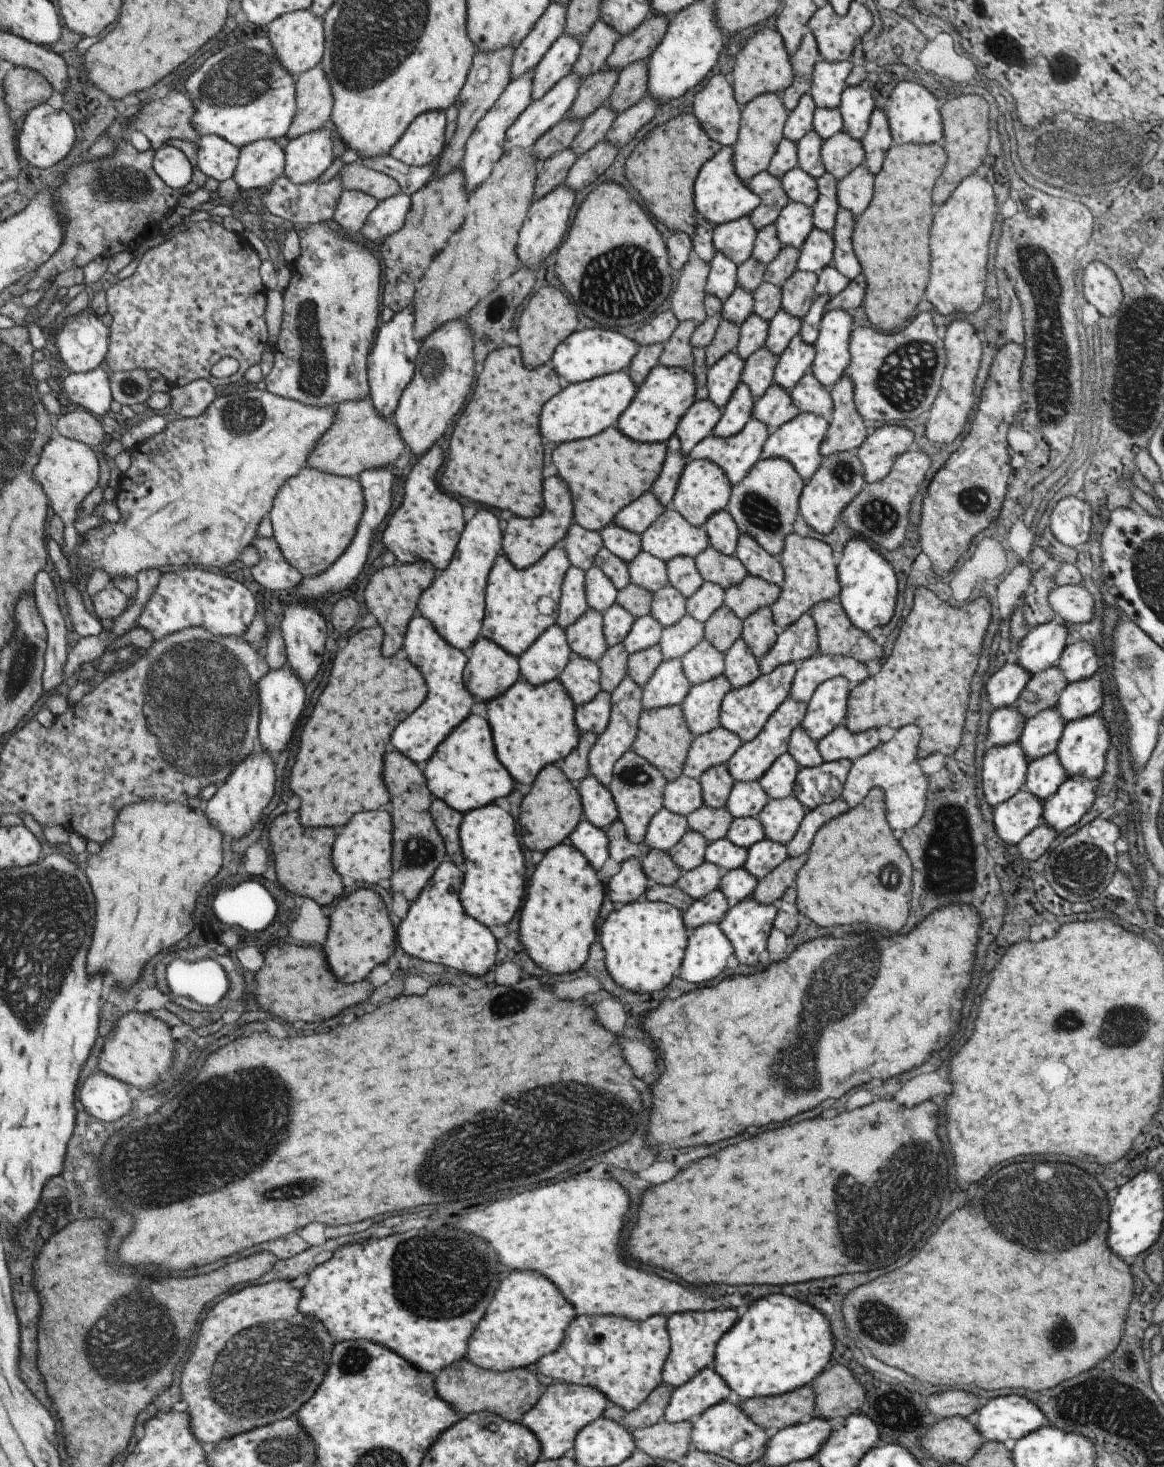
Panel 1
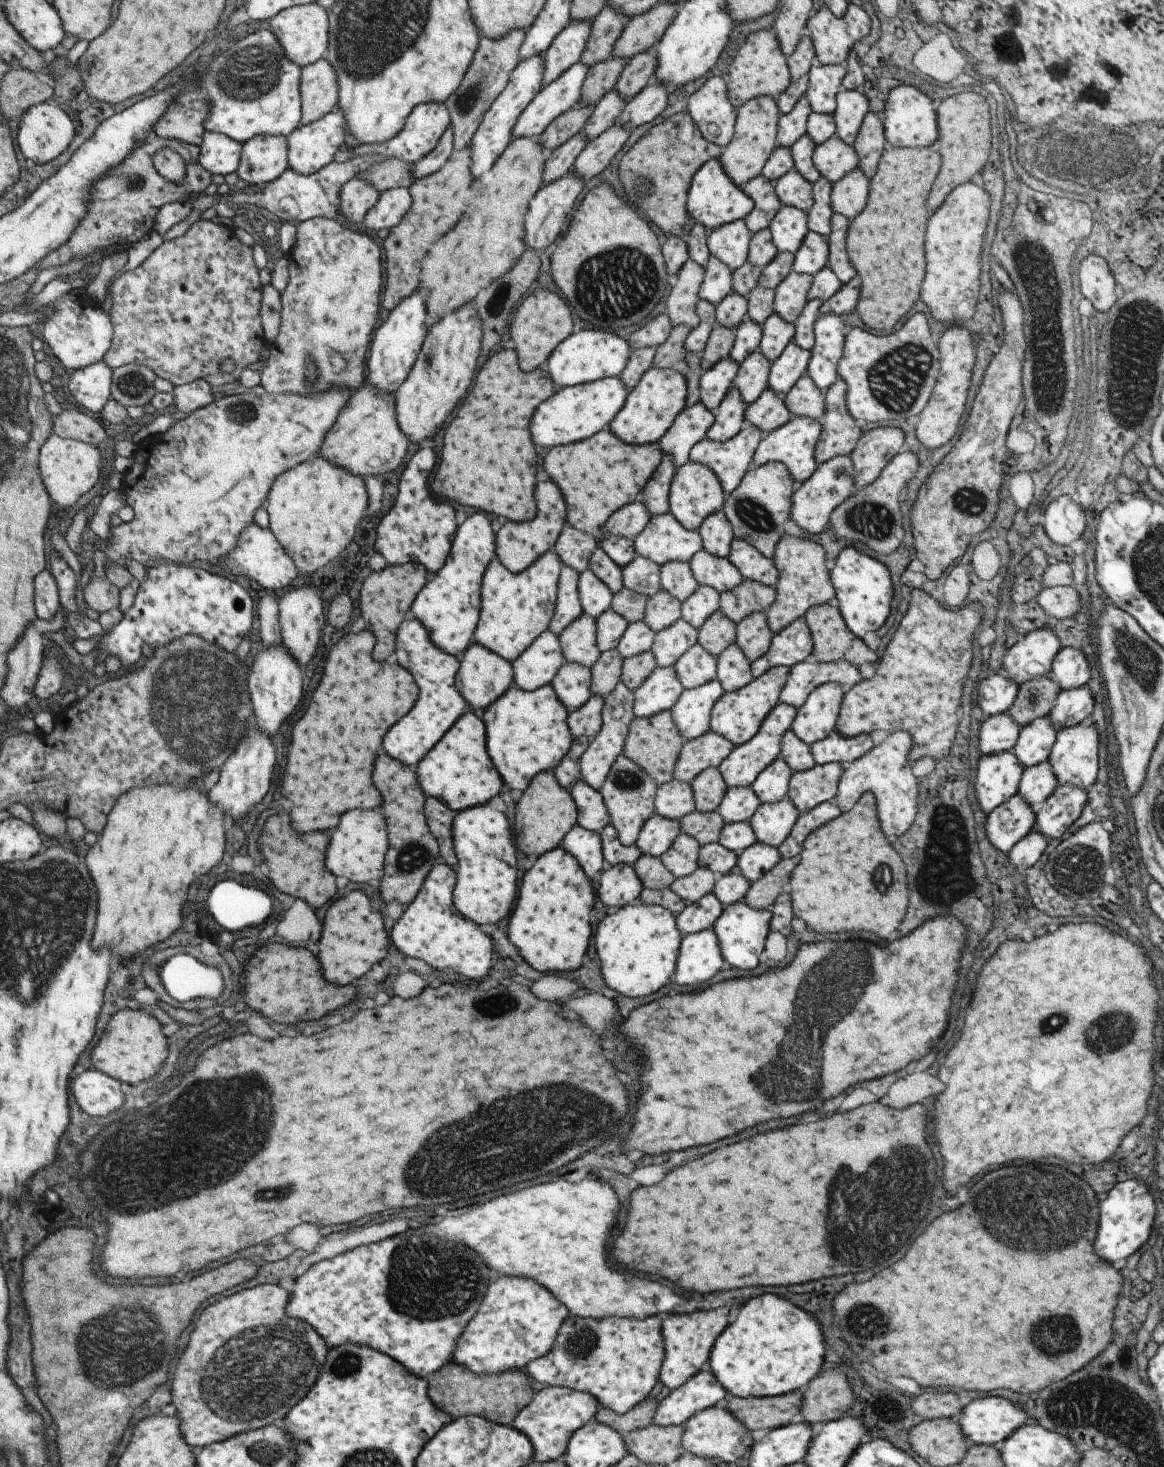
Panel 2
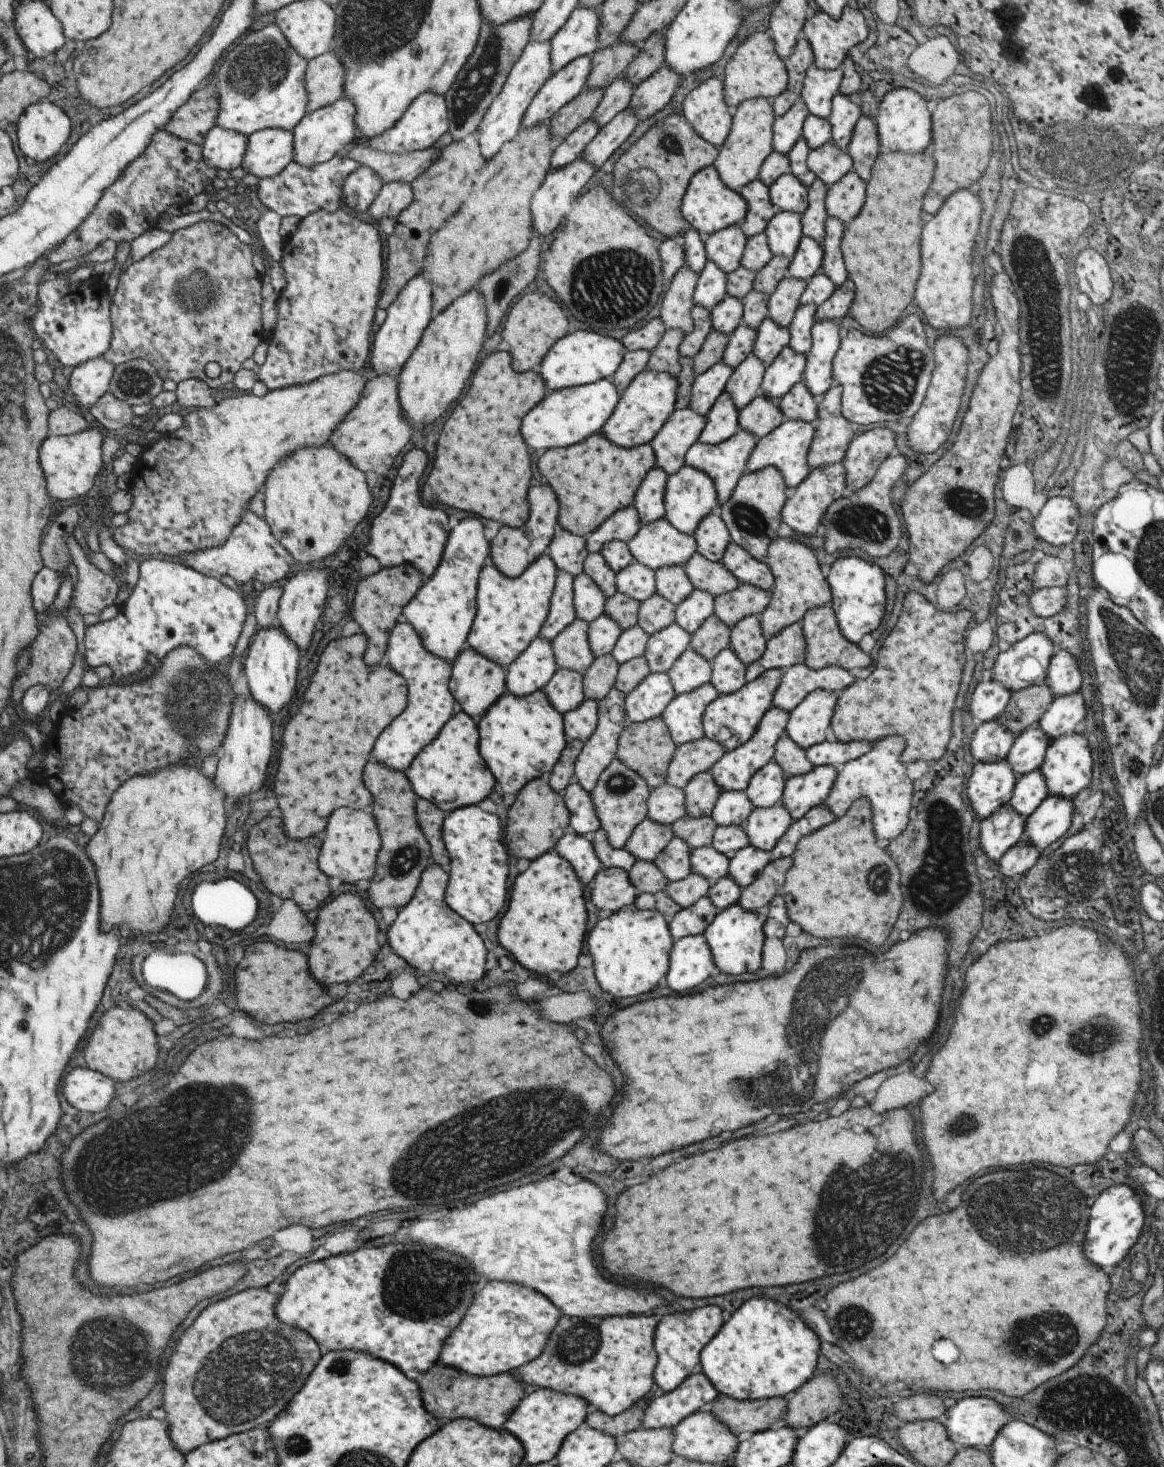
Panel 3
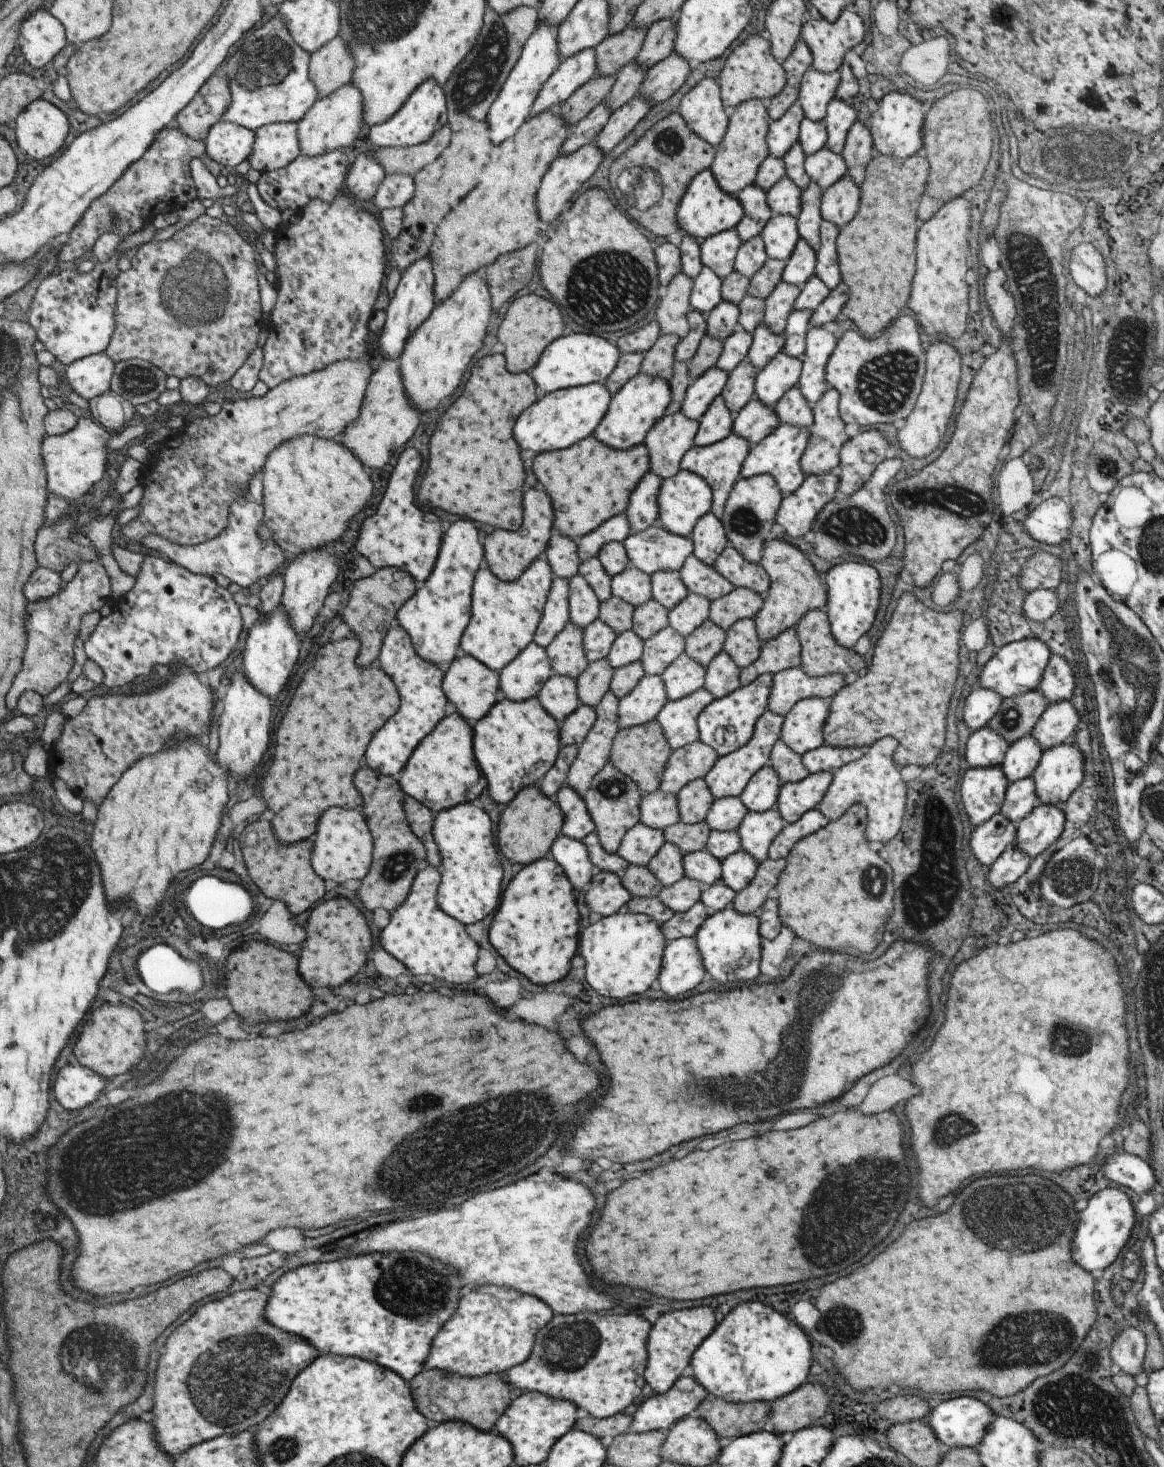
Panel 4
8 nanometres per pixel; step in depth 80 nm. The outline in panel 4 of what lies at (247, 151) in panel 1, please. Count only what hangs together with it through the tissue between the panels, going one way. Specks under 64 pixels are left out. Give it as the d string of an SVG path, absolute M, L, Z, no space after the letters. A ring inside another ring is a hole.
M277 123L256 130L256 141L248 162L263 174L287 168L301 154L298 123Z

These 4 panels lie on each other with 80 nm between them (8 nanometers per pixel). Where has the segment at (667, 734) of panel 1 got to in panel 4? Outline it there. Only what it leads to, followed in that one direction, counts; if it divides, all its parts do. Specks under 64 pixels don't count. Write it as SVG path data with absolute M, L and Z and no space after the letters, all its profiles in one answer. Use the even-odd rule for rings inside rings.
M653 719L640 725L619 729L613 737L608 760L618 771L636 782L644 796L660 785L662 772L670 754L671 748L663 731L658 722Z

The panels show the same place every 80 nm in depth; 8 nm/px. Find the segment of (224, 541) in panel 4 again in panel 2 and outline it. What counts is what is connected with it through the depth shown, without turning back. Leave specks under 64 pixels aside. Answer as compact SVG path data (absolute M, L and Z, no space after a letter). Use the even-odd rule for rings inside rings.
M256 522L242 533L238 547L214 566L221 572L234 578L237 573L253 578L261 587L273 592L280 592L301 578L296 562L290 557L285 547L277 540L276 534L269 529L261 528Z

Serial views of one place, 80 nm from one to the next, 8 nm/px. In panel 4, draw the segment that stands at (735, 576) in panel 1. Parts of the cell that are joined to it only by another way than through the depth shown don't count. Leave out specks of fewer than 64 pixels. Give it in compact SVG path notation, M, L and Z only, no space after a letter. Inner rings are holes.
M693 554L683 561L679 572L687 592L700 594L709 601L725 596L734 589L734 586L721 576L713 565L701 562Z

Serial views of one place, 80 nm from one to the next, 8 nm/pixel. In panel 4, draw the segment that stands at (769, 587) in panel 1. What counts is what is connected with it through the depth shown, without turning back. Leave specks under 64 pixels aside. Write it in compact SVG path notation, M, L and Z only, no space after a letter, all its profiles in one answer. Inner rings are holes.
M734 587L725 596L710 601L708 619L726 631L738 620L753 618L763 601L763 596L755 591Z

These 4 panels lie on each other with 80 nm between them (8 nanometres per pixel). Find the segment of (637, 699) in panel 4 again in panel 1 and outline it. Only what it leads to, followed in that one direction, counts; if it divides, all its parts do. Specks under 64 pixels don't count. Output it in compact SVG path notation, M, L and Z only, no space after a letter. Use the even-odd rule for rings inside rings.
M679 657L661 661L649 680L641 686L641 706L655 709L680 705L691 688Z

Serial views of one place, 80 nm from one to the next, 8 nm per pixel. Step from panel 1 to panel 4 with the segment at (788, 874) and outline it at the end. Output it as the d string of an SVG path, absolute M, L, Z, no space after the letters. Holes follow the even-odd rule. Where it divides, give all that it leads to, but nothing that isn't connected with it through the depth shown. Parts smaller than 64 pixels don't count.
M763 859L756 868L754 877L749 884L736 892L730 906L738 913L752 913L772 896L777 879L786 865L785 859Z

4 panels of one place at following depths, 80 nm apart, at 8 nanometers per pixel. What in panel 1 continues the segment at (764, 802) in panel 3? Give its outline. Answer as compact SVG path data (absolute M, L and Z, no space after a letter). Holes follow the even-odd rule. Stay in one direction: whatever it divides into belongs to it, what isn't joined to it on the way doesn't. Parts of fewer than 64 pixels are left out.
M789 753L778 756L771 766L757 780L769 799L785 798L792 794L796 774L800 766Z

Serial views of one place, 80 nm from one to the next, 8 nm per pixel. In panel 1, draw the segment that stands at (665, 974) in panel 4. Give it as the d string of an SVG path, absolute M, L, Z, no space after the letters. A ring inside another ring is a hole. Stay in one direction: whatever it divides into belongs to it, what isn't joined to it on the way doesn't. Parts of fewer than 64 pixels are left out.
M705 923L689 931L677 975L685 982L701 984L719 976L732 954L732 946L718 923Z

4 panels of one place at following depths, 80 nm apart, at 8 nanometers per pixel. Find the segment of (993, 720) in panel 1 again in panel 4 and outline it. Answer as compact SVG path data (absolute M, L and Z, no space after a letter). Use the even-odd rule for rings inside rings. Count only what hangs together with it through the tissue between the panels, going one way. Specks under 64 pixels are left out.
M981 727L969 735L965 747L965 759L971 767L1000 766L1008 742L989 727Z

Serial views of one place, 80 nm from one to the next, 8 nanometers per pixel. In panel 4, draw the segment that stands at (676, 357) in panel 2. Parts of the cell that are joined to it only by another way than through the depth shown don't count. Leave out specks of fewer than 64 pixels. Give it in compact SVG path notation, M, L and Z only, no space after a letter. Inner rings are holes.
M660 334L653 346L644 352L640 371L652 377L669 380L673 374L674 350L679 339L676 334Z

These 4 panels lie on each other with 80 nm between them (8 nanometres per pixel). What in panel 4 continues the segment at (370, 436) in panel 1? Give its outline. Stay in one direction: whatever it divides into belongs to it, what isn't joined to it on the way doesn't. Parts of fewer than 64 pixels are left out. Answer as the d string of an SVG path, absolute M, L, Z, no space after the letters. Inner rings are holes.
M385 359L372 372L359 416L345 426L336 441L349 449L349 452L366 469L374 468L374 470L379 470L413 436L413 432L415 432L415 428L419 424L419 416L421 416L419 412L408 403L404 395L397 360Z

